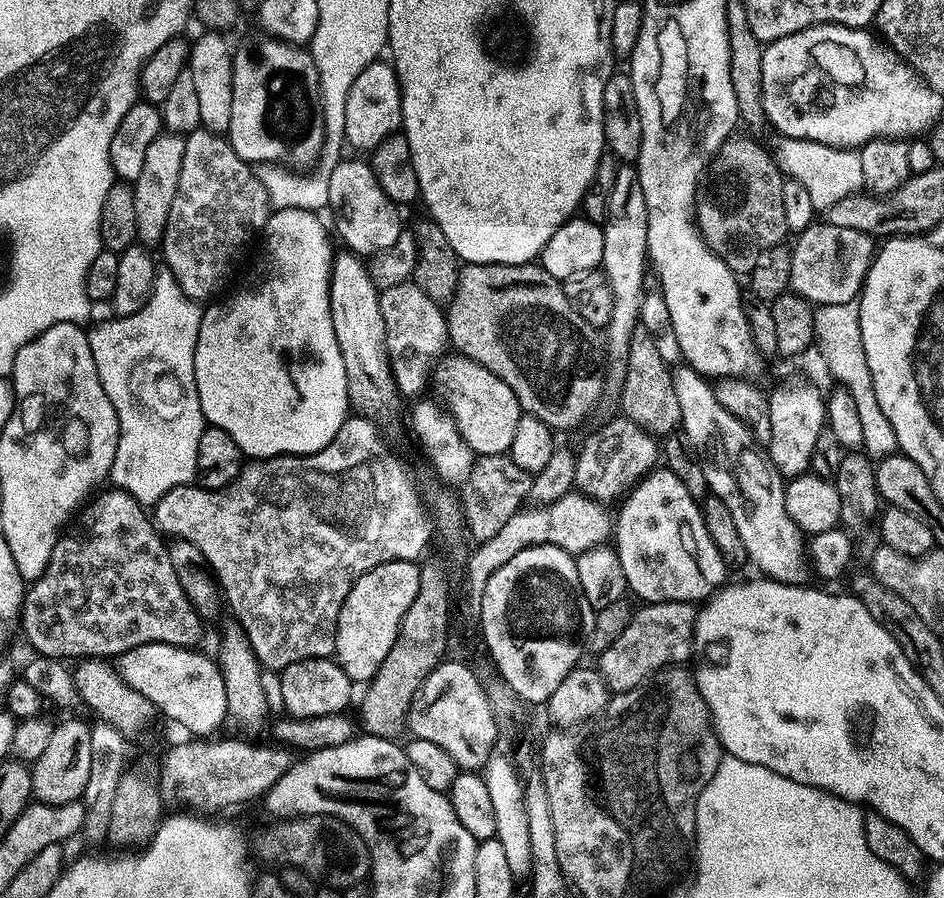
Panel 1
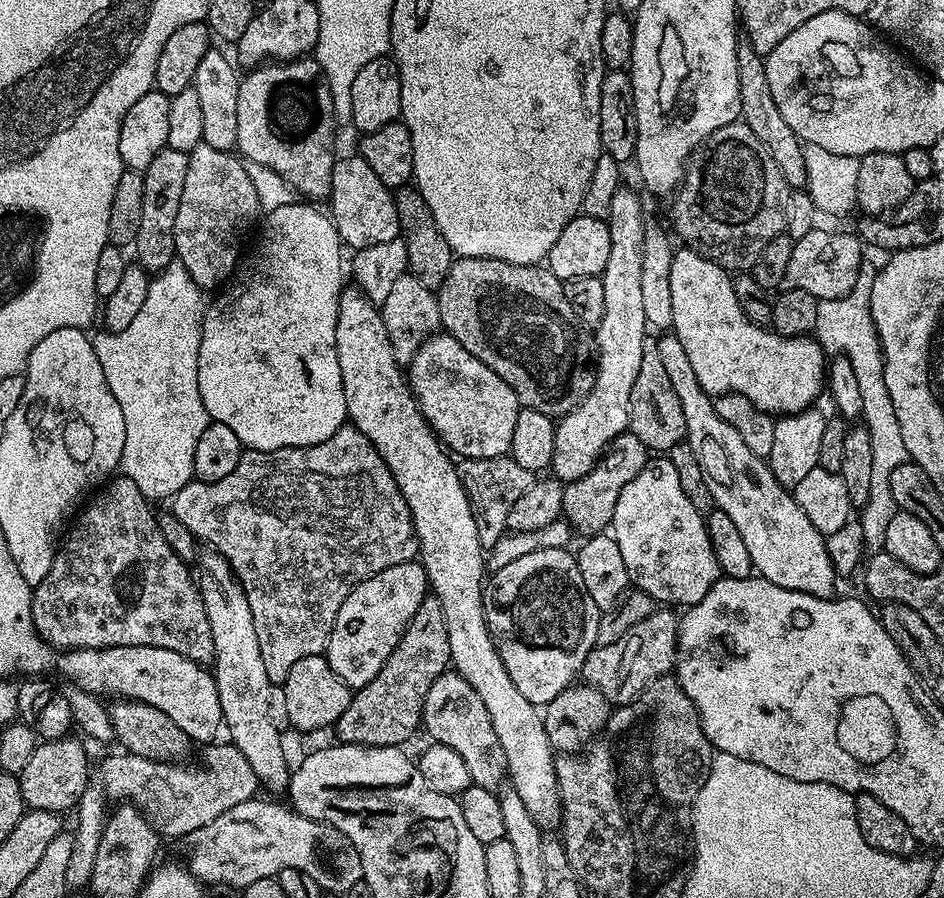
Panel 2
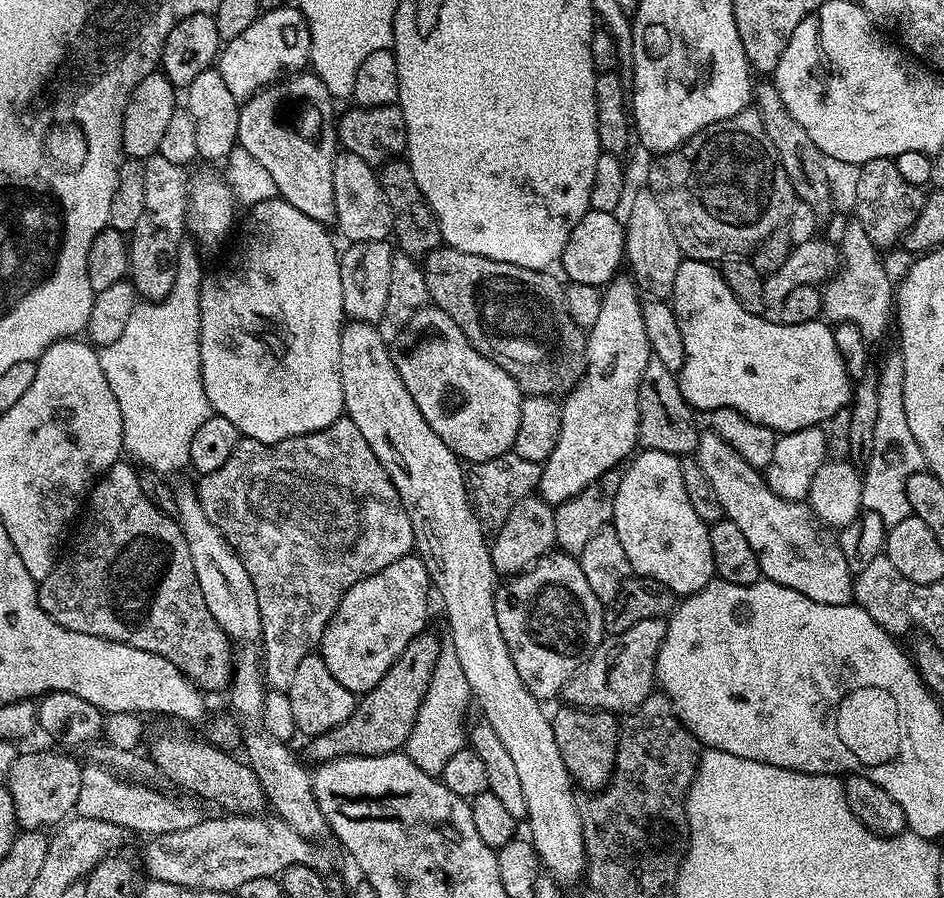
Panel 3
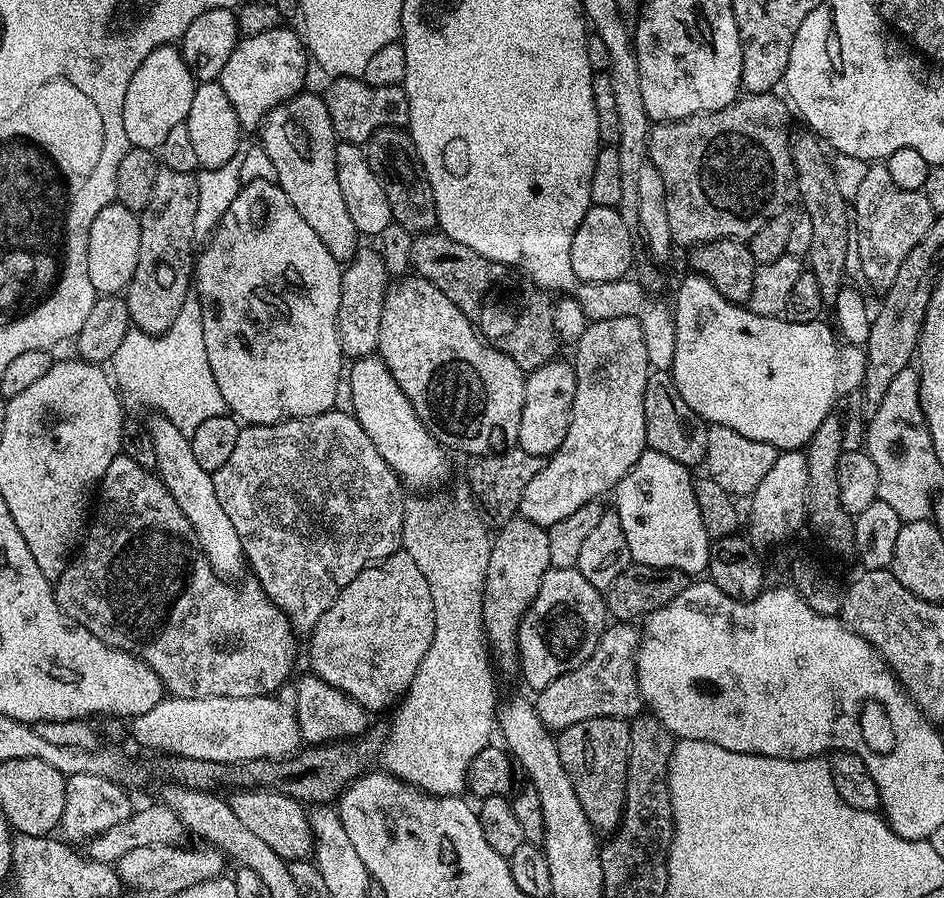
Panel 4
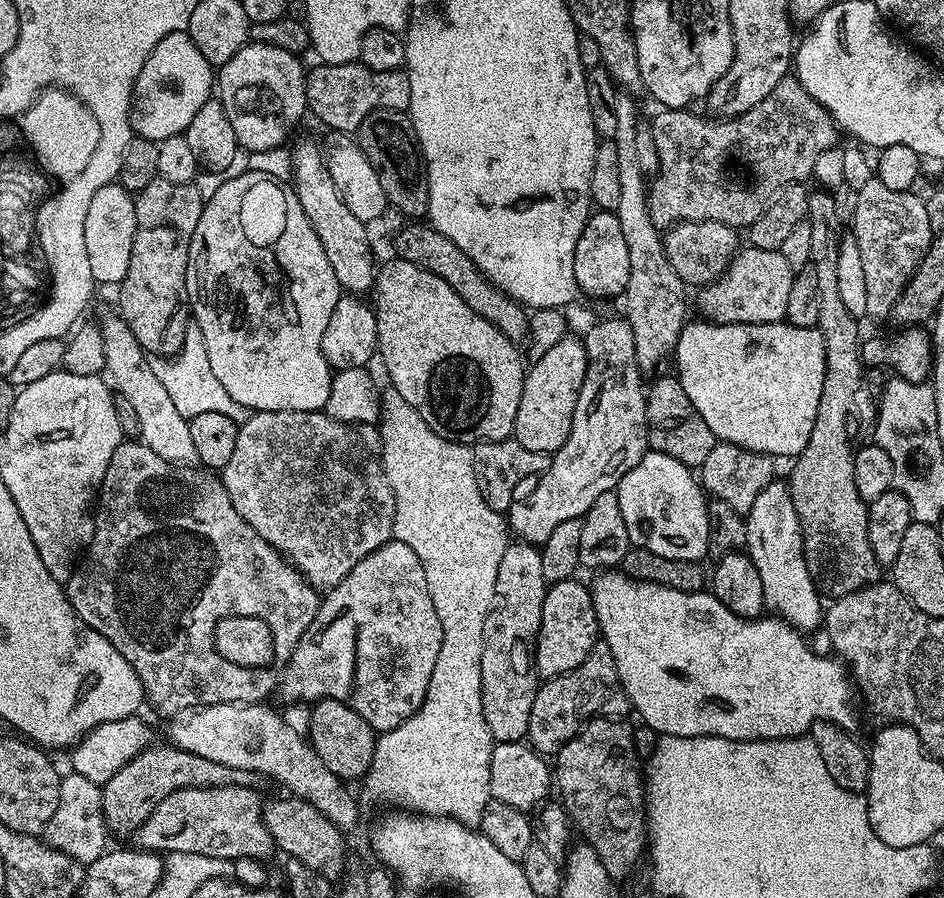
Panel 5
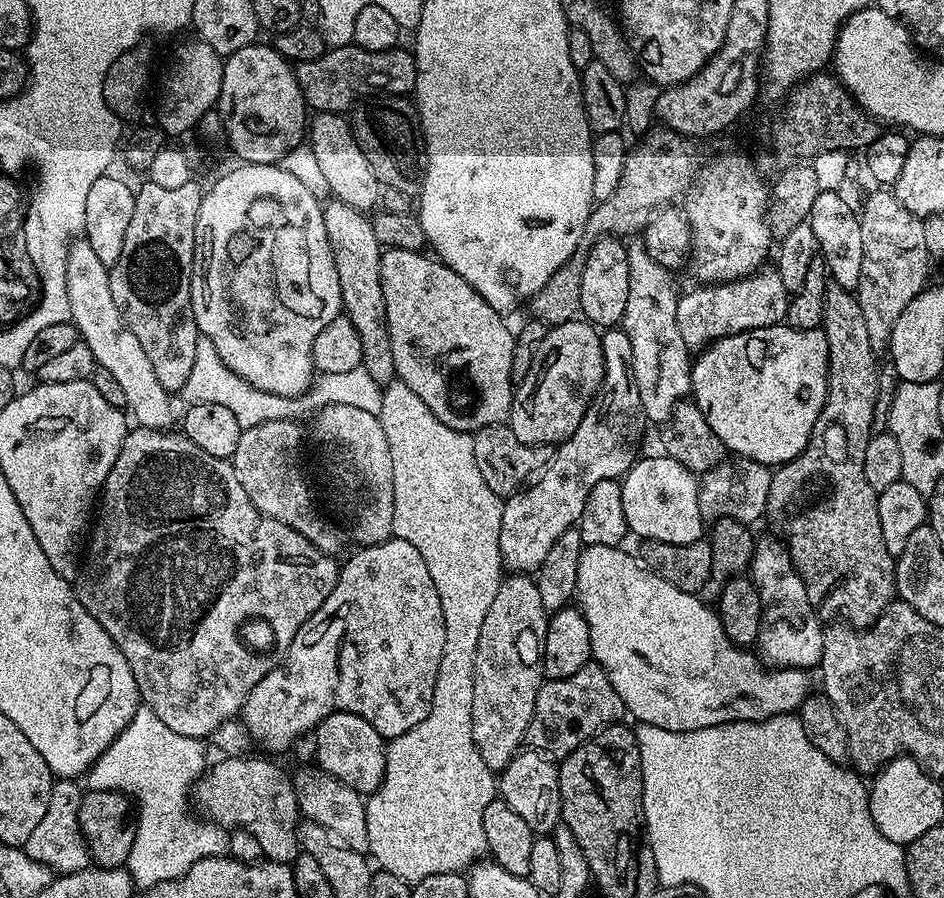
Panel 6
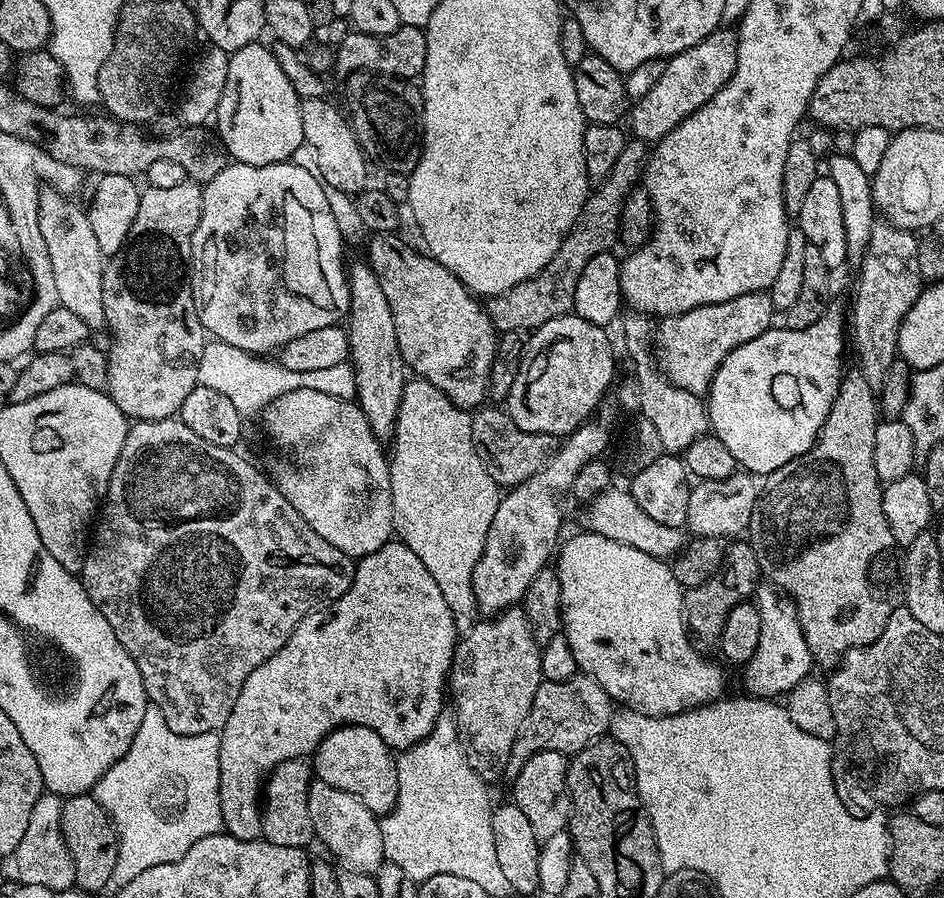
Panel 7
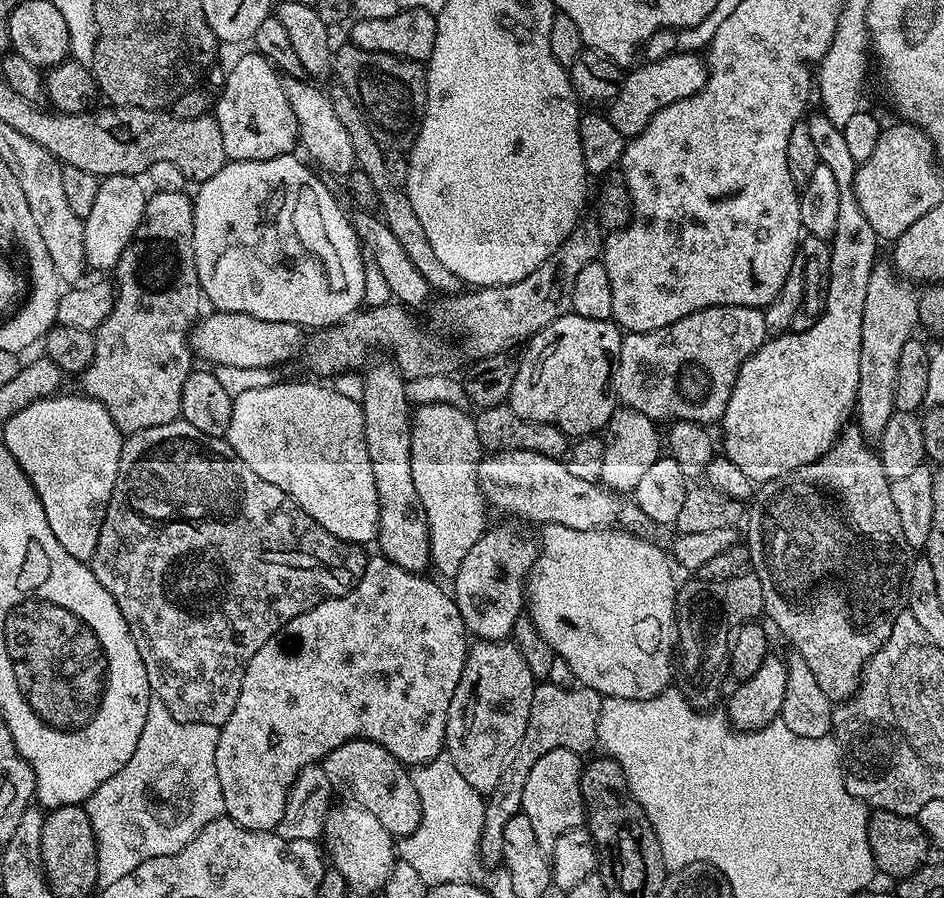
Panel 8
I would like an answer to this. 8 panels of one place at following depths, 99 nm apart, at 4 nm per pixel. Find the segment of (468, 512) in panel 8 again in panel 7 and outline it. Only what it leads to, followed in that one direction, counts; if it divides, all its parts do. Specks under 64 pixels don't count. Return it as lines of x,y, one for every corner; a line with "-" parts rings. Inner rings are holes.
412,378
402,390
402,406
398,406
396,433
390,441
390,463
388,465
392,483
392,527
401,544
410,546
426,570
438,582
450,614
454,614
457,633
468,632
478,620
478,609
474,598
472,575
478,558
486,546
486,534
490,534
490,522
494,522
494,510
498,510
502,489
486,474
482,458
478,458
472,441
472,417
460,408
438,386
419,378

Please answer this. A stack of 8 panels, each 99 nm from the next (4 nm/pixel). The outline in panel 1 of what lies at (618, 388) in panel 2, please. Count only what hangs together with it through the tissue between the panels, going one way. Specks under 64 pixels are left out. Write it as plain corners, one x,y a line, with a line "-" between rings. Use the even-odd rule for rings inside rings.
624,162
617,167
614,186
608,195
608,217
603,222
604,241
602,242
602,271
608,277
614,294
614,311
610,314
610,322
606,329
606,348
609,353
627,353
629,336
640,321
640,304
646,295
644,288
644,268
649,267
648,243
646,230
648,229
648,215
646,214
646,194
642,194
642,182
638,182
638,170
635,163

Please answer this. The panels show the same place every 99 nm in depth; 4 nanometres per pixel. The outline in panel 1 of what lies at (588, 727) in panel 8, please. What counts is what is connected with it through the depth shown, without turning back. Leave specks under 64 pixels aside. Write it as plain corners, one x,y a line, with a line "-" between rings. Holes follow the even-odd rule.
687,600
645,603
640,609
637,607
628,619
626,630
622,630
615,642
598,656
598,671
608,685
609,693
641,687
649,676
660,669
683,665
688,662
684,660
691,656
693,659
697,615
697,605

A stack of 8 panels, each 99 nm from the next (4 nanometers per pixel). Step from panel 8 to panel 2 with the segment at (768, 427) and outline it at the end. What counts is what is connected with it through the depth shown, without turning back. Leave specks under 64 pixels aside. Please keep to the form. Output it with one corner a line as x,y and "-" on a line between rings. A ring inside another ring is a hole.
687,246
681,249
673,255
670,266
670,302
674,306
672,328
690,357
690,367
702,390
713,398
737,392
750,398
750,402
763,412
773,414
805,412
813,407
820,391
826,388
826,353
820,341
811,335
779,336
767,327
750,322
742,306
738,306
738,298
734,298
732,276
717,261
707,260

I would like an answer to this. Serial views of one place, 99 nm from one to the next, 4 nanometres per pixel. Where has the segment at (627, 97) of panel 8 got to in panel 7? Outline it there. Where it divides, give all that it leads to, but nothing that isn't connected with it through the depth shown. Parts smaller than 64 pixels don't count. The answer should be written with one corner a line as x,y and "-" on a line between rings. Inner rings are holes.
721,26
693,48
667,57
662,78
658,78
653,89
635,101
627,113
626,124
630,132
632,127
631,135
645,142
658,141
670,134
674,126
690,118
690,114
706,106
706,102
710,102
710,98
714,98
714,94
718,94
718,90
722,90
722,86
726,86
734,74
738,62
737,35
735,27

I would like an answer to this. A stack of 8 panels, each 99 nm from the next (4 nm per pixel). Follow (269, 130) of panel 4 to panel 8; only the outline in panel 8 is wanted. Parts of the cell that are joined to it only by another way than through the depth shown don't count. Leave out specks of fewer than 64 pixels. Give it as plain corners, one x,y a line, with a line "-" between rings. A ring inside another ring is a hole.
373,363
363,373
364,393
359,401
364,415
370,470
374,474
374,486
378,486
380,521
374,544
375,547
380,547
377,548
379,555
394,562
394,566
402,566
402,570
423,573
424,567
426,569
429,567
432,555
428,523
418,492
414,490
414,476
410,474
410,434
413,413
410,411
410,401
404,389
405,377
395,363
387,363
376,365

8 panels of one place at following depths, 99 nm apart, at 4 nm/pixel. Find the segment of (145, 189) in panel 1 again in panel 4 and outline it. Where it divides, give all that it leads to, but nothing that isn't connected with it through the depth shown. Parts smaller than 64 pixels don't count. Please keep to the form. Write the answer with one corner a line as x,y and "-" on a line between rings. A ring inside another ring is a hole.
161,167
154,178
154,194
150,194
150,202
139,213
140,245
138,246
138,266
134,266
134,278
128,283
126,299
133,325
151,336
159,336
178,318
178,310
182,310
182,302
190,293
194,284
194,216
198,211
198,182
195,175
182,170
170,170

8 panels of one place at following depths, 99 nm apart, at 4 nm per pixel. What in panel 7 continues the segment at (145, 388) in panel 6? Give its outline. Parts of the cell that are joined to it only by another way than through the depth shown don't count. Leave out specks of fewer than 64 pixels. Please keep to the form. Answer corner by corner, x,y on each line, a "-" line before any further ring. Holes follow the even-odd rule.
60,190
41,191
38,202
38,228
46,242
46,254
50,254
50,270
54,270
54,286
58,289
59,307
73,311
86,322
89,330
103,329
102,274
106,257
98,246
90,218
83,207
67,200

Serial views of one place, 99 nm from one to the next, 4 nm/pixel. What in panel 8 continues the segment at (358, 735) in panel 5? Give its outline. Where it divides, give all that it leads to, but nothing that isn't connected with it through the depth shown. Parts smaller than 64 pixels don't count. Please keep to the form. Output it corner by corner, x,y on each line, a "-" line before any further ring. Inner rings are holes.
346,742
330,750
330,754
322,761
322,767
326,770
326,778
330,778
333,793
349,804
357,804
370,810
370,814
374,814
374,818
378,818
378,822
386,826
393,838
409,836
418,828
421,810
412,773
402,761
394,758
394,754
390,754
390,750
378,746
378,742

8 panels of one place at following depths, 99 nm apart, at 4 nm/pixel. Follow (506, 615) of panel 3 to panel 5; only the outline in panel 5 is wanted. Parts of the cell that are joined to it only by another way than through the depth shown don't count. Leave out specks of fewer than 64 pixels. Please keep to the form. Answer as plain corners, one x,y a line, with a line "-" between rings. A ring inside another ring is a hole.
573,578
551,585
542,602
542,622
534,645
534,667
541,677
561,676
582,666
586,654
598,643
600,627
592,594
587,583
578,581

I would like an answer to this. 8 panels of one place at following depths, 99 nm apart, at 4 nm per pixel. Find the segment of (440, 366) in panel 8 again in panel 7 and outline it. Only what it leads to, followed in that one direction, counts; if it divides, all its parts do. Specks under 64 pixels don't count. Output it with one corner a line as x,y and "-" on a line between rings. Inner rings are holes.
635,138
625,143
622,154
618,154
618,162
614,162
614,170
601,182
589,191
588,201
582,206
578,218
572,229
566,234
558,254
534,274
534,278
526,278
526,282
518,282
501,296
493,296
487,301
488,316
497,333
524,332
531,333
541,328
559,316
566,316
572,312
574,289
578,286
578,278
582,270
590,263
594,254
611,252
617,247
620,239
620,215
626,198
641,183
646,172
646,161
650,155
645,141

